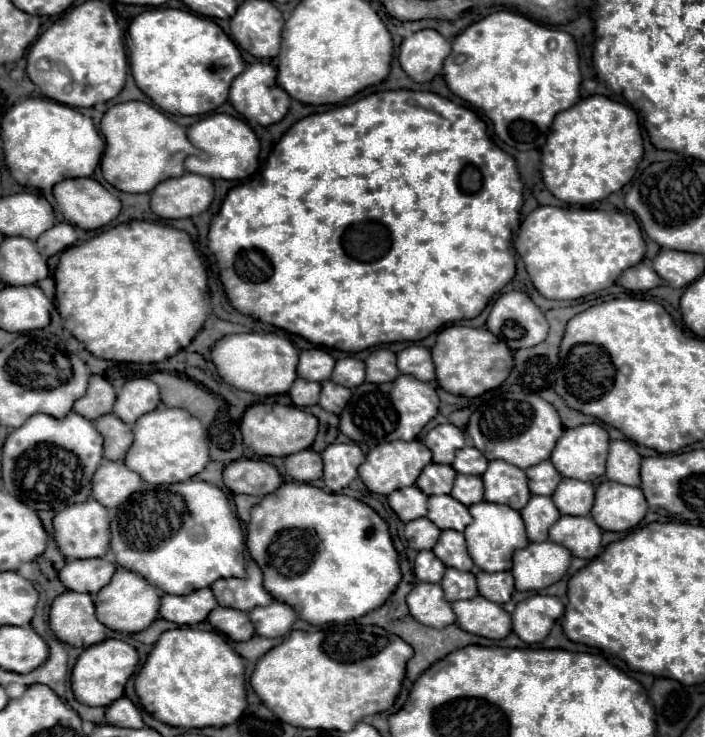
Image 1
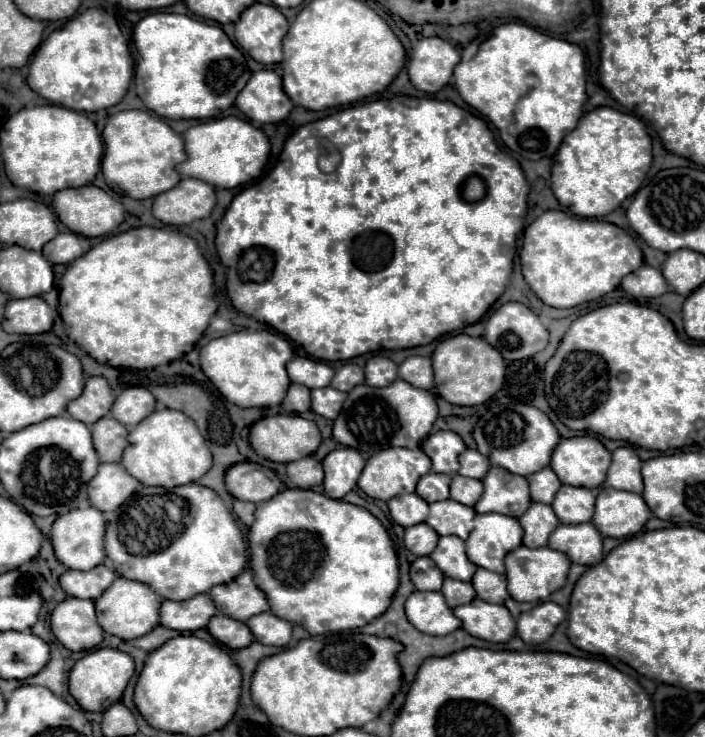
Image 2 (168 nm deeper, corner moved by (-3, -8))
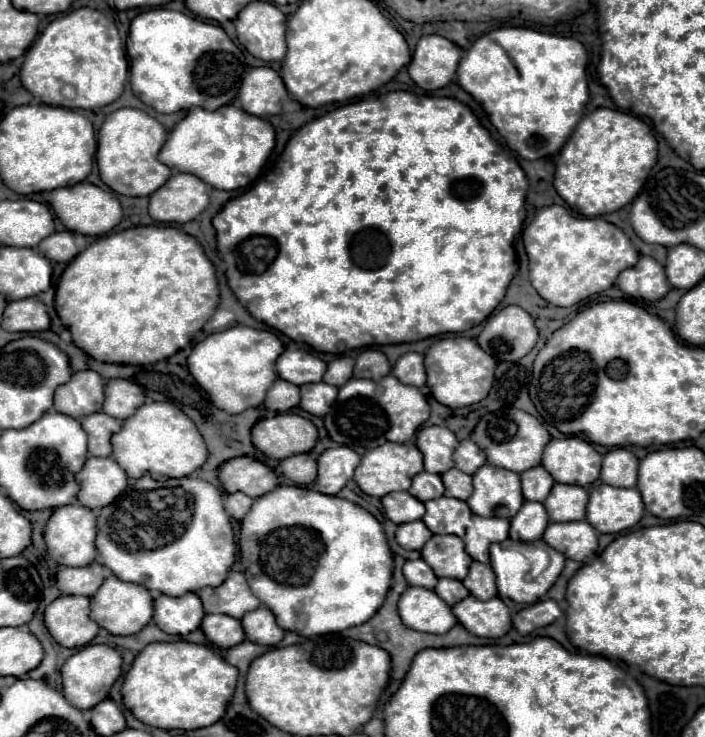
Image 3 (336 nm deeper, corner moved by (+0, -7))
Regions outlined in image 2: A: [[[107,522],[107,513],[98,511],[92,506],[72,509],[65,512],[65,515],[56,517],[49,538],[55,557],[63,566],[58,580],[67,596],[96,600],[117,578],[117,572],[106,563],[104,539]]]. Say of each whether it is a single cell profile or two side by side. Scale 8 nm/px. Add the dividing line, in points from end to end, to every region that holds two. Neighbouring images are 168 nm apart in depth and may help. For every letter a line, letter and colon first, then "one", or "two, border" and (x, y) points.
A: two, border (105, 563), (97, 564), (88, 570), (63, 569)

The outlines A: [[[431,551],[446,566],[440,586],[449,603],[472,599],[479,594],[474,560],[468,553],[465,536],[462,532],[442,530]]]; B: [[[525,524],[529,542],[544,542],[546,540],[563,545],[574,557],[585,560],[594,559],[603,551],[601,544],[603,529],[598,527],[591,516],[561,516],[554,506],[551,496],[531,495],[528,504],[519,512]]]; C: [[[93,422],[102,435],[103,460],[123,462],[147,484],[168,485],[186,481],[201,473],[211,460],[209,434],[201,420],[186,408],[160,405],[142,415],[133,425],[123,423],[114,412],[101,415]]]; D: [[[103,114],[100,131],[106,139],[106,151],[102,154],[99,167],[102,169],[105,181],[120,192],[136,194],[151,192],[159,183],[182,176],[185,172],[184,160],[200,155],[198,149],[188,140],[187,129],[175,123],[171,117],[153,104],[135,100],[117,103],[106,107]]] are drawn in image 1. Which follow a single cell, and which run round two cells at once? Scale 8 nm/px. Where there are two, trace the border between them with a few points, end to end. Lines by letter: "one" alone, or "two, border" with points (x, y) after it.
A: two, border (446, 568), (452, 567), (474, 572)
B: two, border (561, 516), (549, 527), (549, 539)
C: two, border (132, 425), (133, 438), (125, 451), (123, 461)
D: one

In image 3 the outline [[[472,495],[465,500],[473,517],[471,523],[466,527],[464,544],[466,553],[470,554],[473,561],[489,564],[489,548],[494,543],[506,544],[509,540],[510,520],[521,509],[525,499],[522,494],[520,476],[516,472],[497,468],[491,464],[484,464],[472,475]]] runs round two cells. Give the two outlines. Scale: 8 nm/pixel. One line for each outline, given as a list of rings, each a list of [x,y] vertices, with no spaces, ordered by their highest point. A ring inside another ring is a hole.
[[[484,464],[472,475],[472,495],[465,500],[473,515],[511,520],[525,499],[516,472]]]
[[[473,515],[466,527],[464,544],[473,561],[489,564],[489,548],[494,543],[506,544],[509,540],[510,522],[505,518]]]

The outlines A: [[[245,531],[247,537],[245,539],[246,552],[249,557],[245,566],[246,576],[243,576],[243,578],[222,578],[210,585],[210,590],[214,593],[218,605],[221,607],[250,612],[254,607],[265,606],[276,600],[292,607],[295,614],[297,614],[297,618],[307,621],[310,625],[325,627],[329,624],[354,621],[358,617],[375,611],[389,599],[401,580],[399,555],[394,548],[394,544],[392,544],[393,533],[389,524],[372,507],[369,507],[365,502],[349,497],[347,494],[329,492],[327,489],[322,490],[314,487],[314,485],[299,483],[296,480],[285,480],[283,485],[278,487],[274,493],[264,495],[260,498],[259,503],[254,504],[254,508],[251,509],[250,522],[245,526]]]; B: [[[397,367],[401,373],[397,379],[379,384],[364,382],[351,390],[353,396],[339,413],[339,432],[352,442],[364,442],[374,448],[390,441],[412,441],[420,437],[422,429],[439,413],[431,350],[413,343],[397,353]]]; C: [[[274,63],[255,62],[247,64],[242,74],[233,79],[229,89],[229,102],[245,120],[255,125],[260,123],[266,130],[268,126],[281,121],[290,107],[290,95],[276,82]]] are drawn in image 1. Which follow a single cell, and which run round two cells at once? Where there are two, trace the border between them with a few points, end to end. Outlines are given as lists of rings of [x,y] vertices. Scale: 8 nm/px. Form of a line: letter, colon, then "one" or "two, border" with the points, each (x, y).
A: two, border (249, 559), (252, 559), (261, 570), (262, 585), (274, 599)
B: two, border (401, 374), (409, 374), (419, 380), (433, 383)
C: one

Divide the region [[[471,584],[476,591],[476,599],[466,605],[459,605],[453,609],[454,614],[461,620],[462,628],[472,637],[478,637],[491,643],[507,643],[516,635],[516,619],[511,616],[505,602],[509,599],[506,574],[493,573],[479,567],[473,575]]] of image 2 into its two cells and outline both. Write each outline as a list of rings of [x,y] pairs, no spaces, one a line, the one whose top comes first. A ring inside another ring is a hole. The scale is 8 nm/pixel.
[[[479,567],[472,577],[471,584],[476,591],[476,598],[487,603],[504,605],[510,597],[506,574],[493,573]]]
[[[476,598],[453,611],[461,620],[463,630],[472,637],[498,644],[507,643],[516,635],[516,619],[505,604],[491,604]]]

